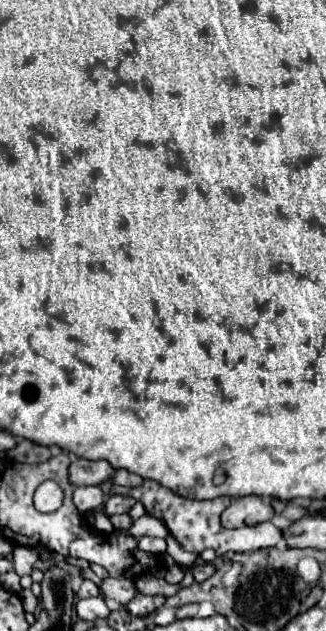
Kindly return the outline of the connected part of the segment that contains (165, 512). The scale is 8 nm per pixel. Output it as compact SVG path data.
M145 480L141 486L141 502L145 504L147 514L159 518L167 526L167 530L177 538L177 542L185 550L195 552L195 554L199 554L205 548L213 548L217 552L217 556L223 556L225 552L249 552L249 550L275 546L283 538L283 532L277 526L273 526L271 522L265 522L265 524L259 524L253 528L237 528L237 530L223 528L219 522L219 516L229 506L229 502L231 502L229 496L199 502L199 500L183 498L183 496L171 492L169 488L161 486L155 480Z

